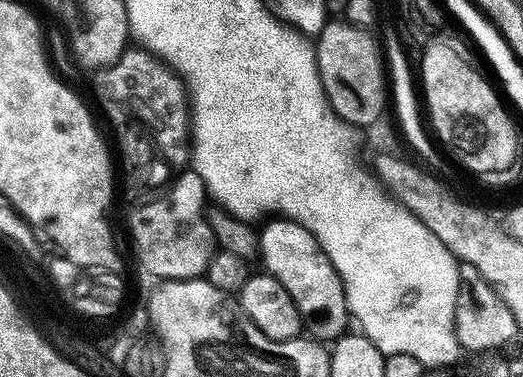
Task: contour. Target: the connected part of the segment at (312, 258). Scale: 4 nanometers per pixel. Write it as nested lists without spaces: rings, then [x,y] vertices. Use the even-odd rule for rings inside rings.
[[[272,220],[268,224],[258,234],[258,254],[261,259],[264,257],[263,269],[279,280],[286,292],[290,292],[301,319],[307,329],[309,326],[313,330],[313,335],[321,334],[316,336],[329,340],[341,337],[349,329],[350,311],[339,272],[328,261],[315,236],[305,227],[291,220]]]

